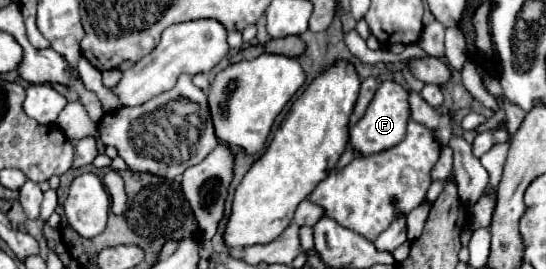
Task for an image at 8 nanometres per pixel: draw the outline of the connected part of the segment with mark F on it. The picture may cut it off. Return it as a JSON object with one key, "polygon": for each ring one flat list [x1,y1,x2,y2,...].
{"polygon":[[383,81,381,87,377,89,373,101,369,103,363,119,359,123,355,123,353,127,349,127,349,147,357,155,363,155,363,157,367,157,371,153,381,153,383,149,391,149,399,141,403,141,409,117,411,117,411,111,409,111,409,103,407,103,407,89,395,81]]}

